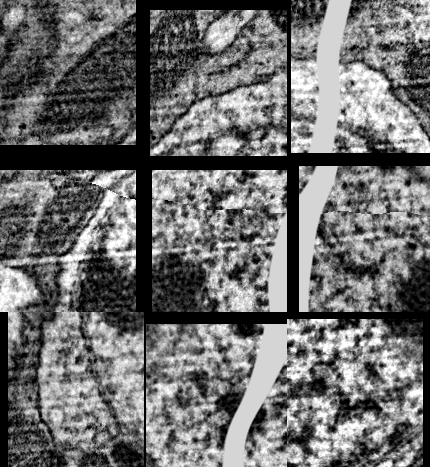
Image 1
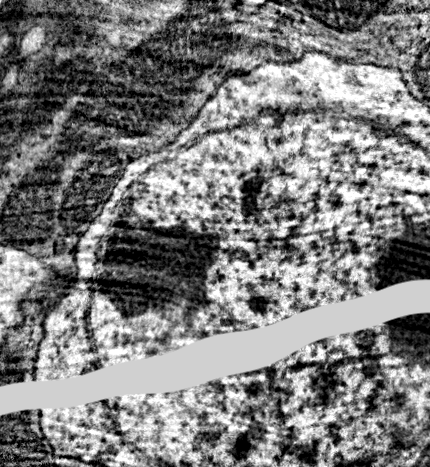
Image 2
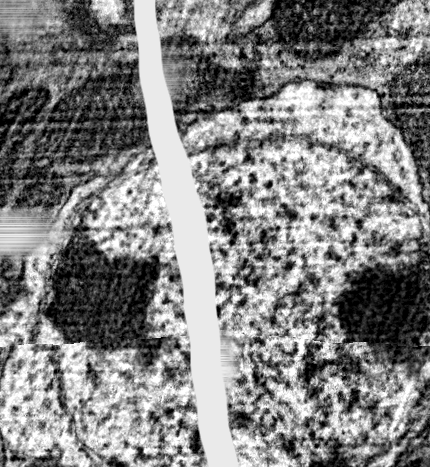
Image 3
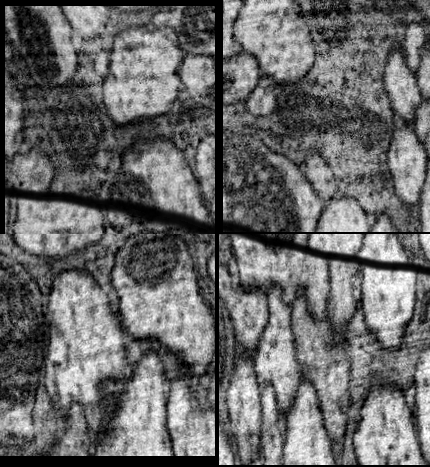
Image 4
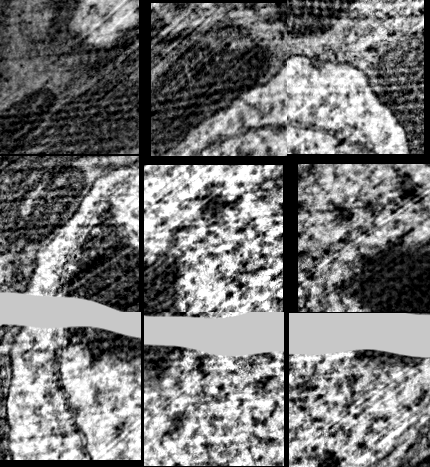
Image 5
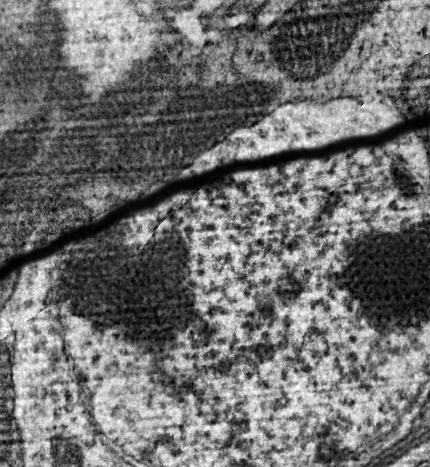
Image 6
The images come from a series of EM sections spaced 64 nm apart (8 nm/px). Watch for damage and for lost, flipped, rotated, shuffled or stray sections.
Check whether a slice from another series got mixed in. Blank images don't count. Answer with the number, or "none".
4

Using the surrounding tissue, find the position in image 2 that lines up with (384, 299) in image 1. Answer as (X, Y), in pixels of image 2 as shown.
(364, 274)

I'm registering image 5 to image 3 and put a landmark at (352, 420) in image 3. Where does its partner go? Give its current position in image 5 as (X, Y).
(347, 429)

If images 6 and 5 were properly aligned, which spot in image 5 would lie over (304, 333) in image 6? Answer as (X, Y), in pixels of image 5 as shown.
(304, 372)

